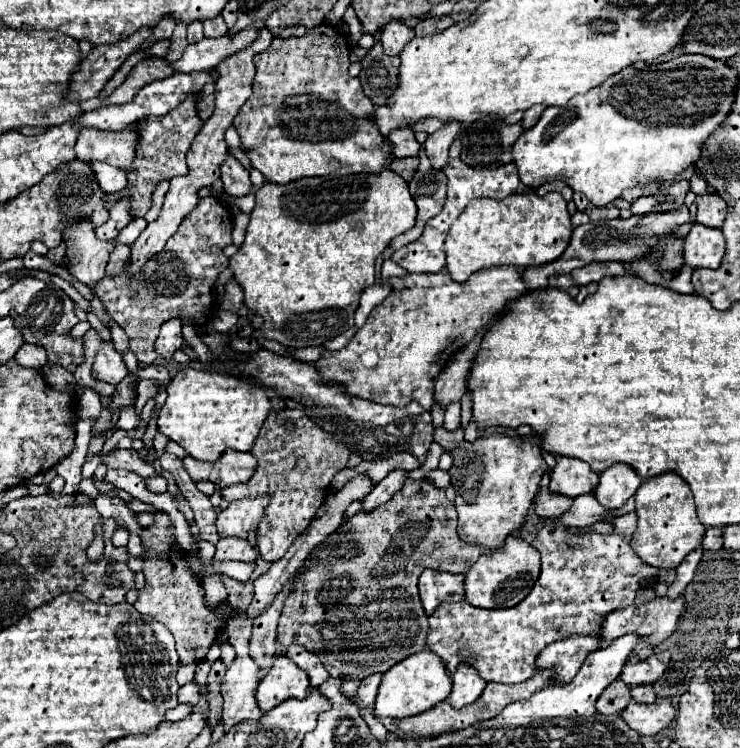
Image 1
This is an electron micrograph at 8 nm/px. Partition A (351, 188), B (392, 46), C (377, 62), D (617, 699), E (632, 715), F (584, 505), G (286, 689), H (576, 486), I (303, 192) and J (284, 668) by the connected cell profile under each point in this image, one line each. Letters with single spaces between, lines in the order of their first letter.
A I
B
C
D
E
F
G J
H

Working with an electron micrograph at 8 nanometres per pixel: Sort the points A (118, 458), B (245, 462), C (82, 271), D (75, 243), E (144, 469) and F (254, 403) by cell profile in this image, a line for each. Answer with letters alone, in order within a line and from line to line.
A E
B
C D
F

